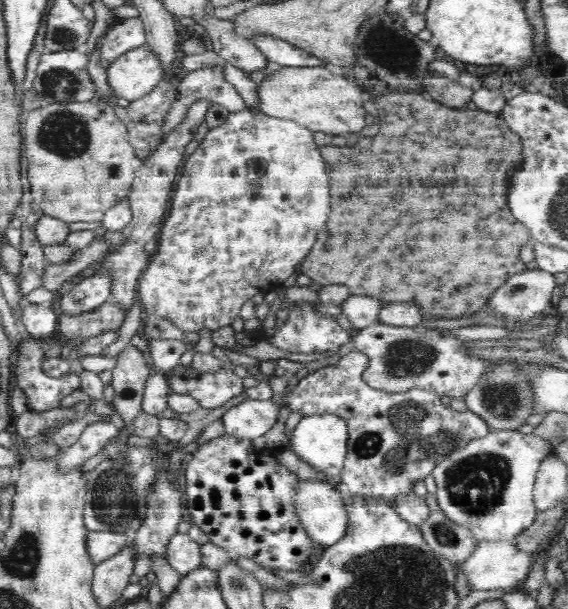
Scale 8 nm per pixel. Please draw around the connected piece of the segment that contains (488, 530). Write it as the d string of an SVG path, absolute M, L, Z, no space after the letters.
M488 432L484 437L477 440L472 440L470 443L460 451L454 452L448 459L434 469L431 473L435 477L437 485L437 502L441 510L452 520L454 523L469 529L478 542L494 542L502 543L503 541L511 542L517 535L520 535L525 529L528 529L536 519L538 508L534 499L534 486L537 476L540 461L548 456L552 449L552 444L546 441L543 437L538 437L536 434L524 434L521 432Z

